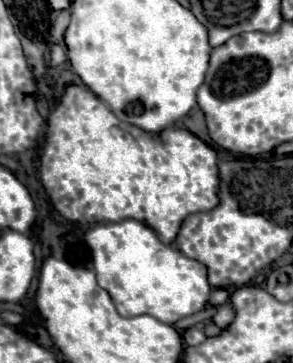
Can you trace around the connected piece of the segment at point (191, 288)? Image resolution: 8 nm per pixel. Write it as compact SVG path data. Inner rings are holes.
M138 220L96 224L84 234L84 240L92 252L96 280L110 294L120 316L148 314L164 324L174 324L206 308L210 284L204 264L162 244L146 224Z

